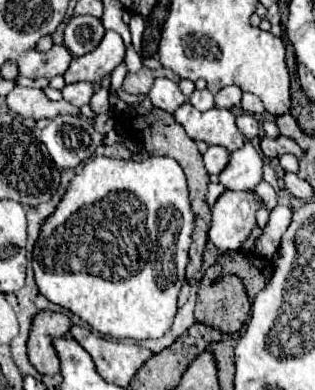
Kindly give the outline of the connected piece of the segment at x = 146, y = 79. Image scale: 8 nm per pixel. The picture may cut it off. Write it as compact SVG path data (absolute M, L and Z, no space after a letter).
M143 67L137 73L127 73L121 89L125 93L131 93L131 95L147 95L149 89L151 89L151 85L153 85L153 81L155 81L153 71L147 69L147 67Z

